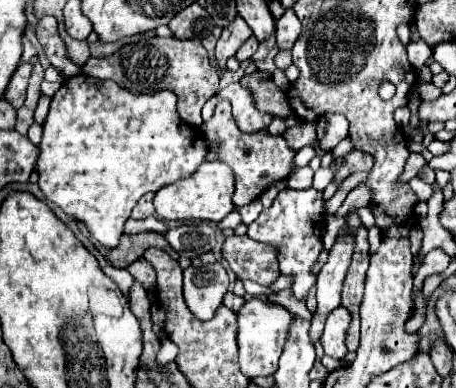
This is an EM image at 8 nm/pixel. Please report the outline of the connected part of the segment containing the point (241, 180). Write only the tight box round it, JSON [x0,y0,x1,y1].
[201,101,295,207]

